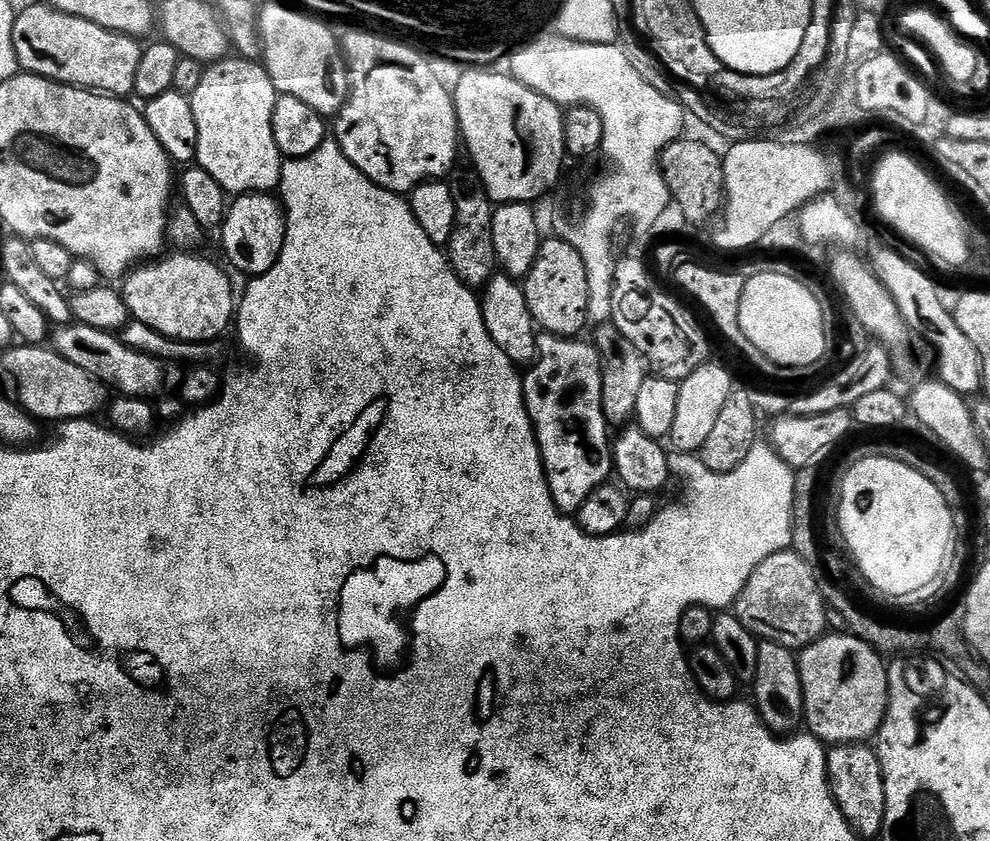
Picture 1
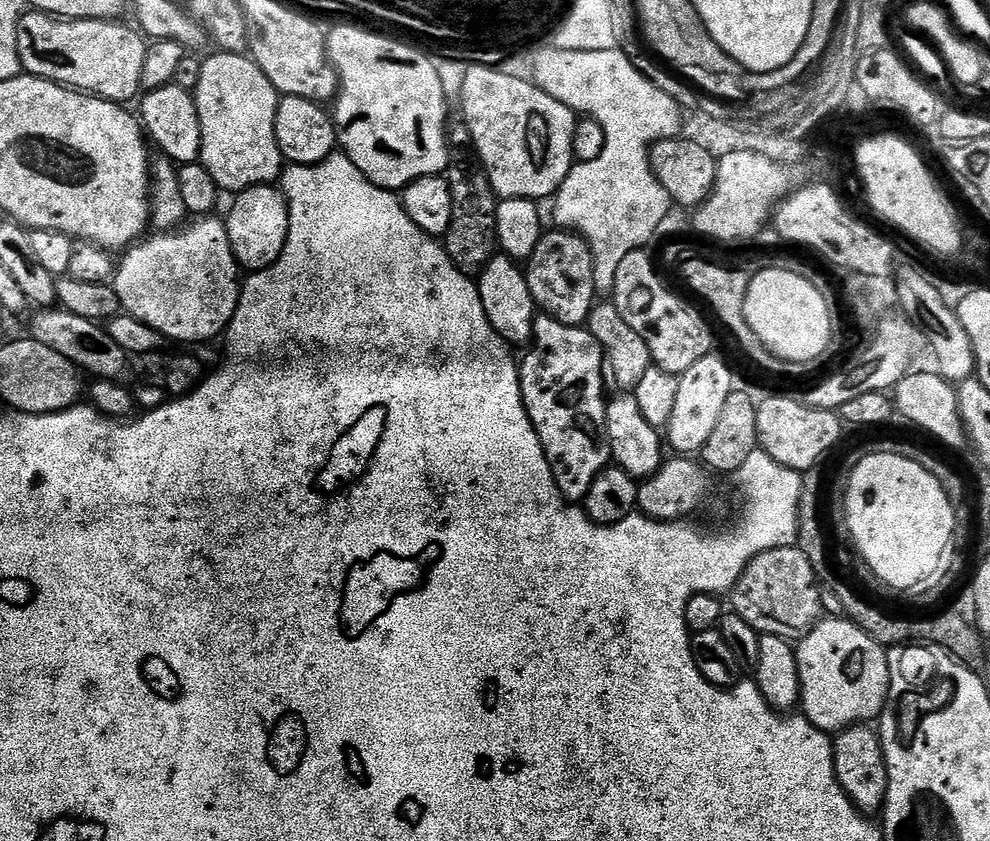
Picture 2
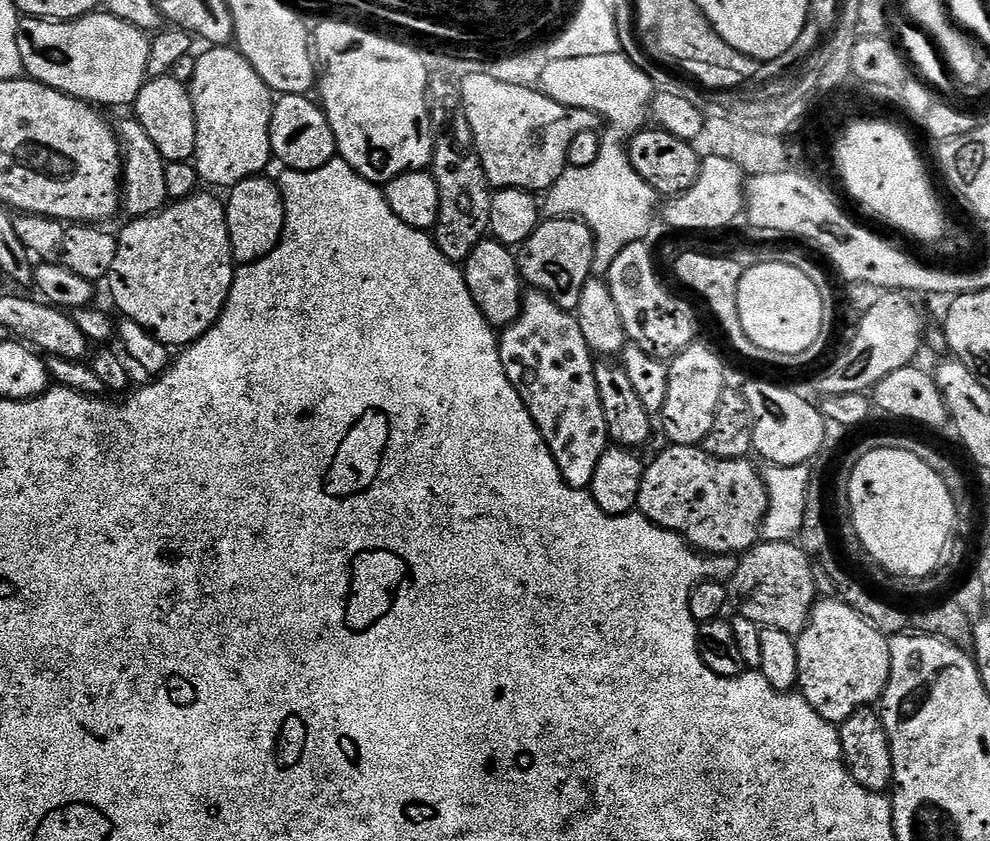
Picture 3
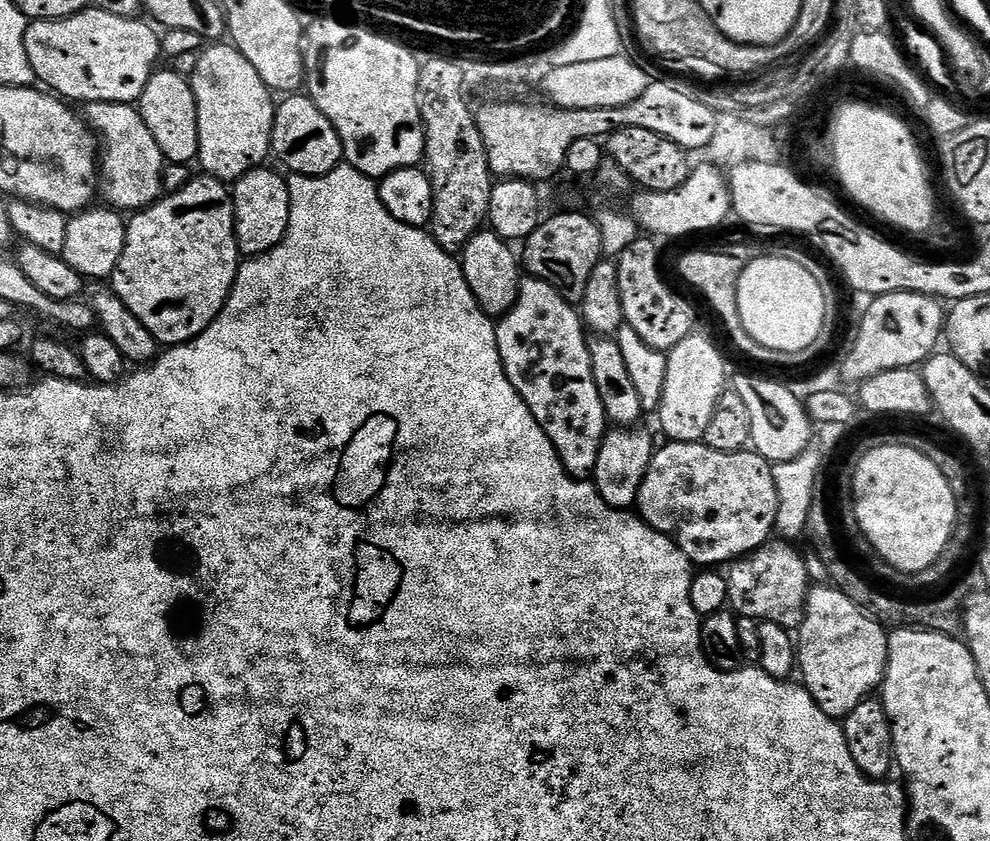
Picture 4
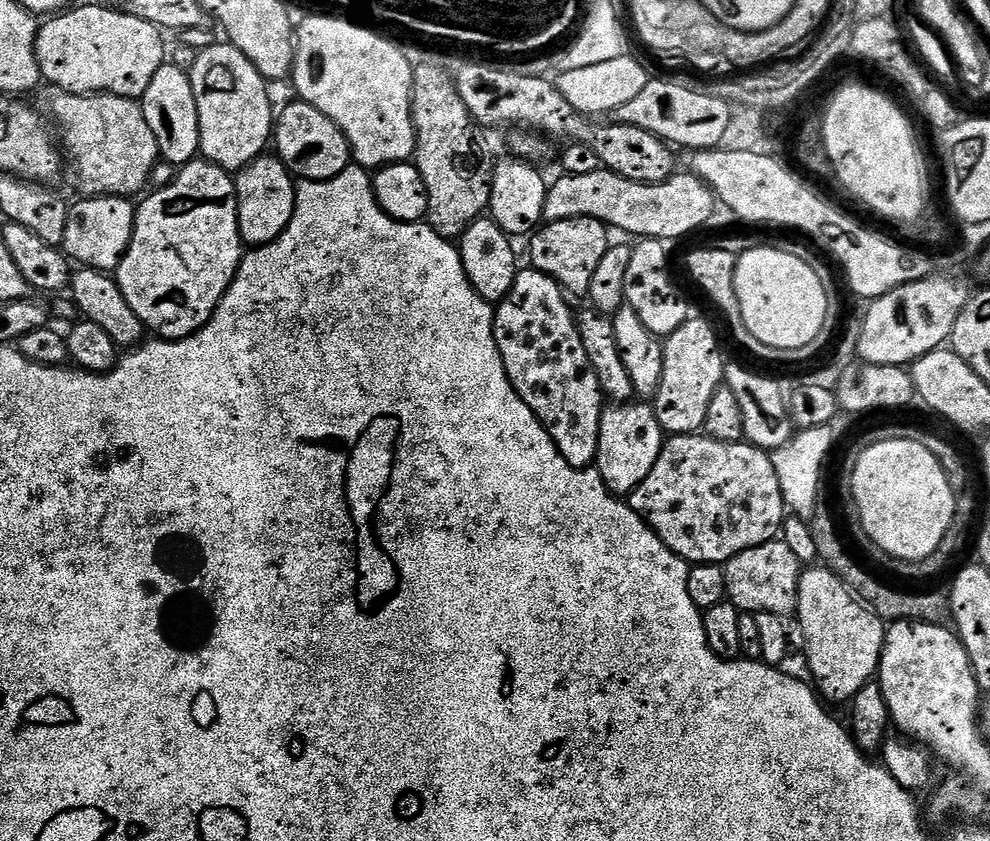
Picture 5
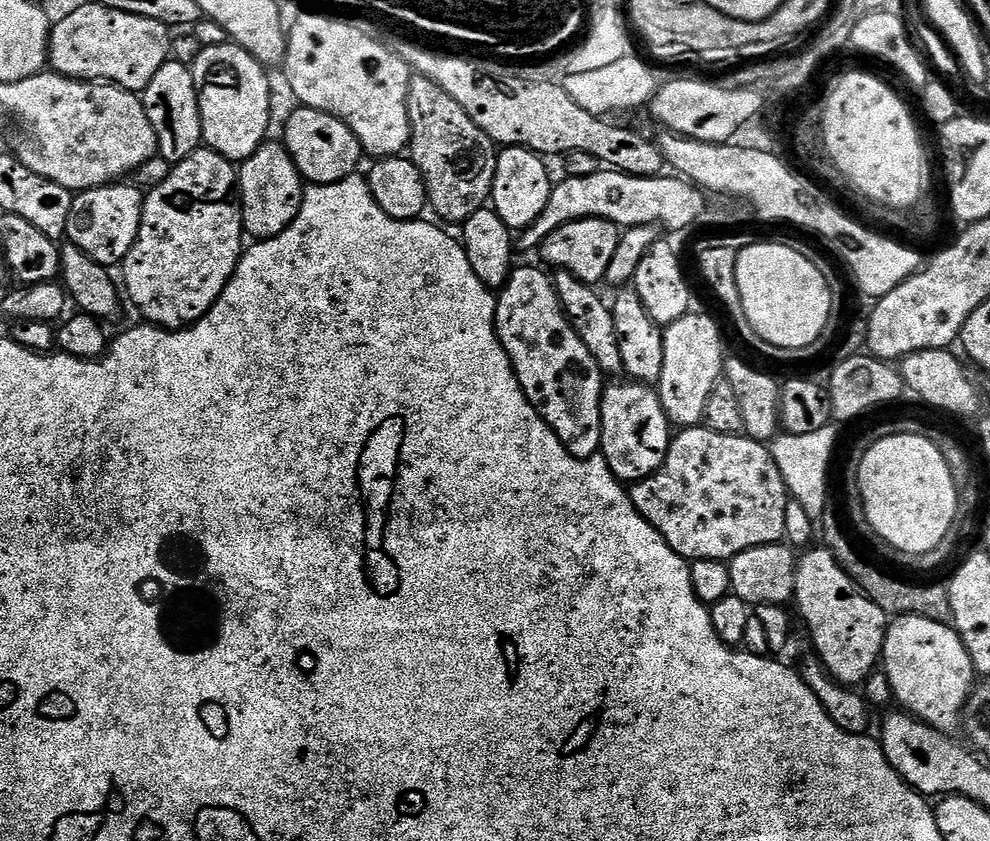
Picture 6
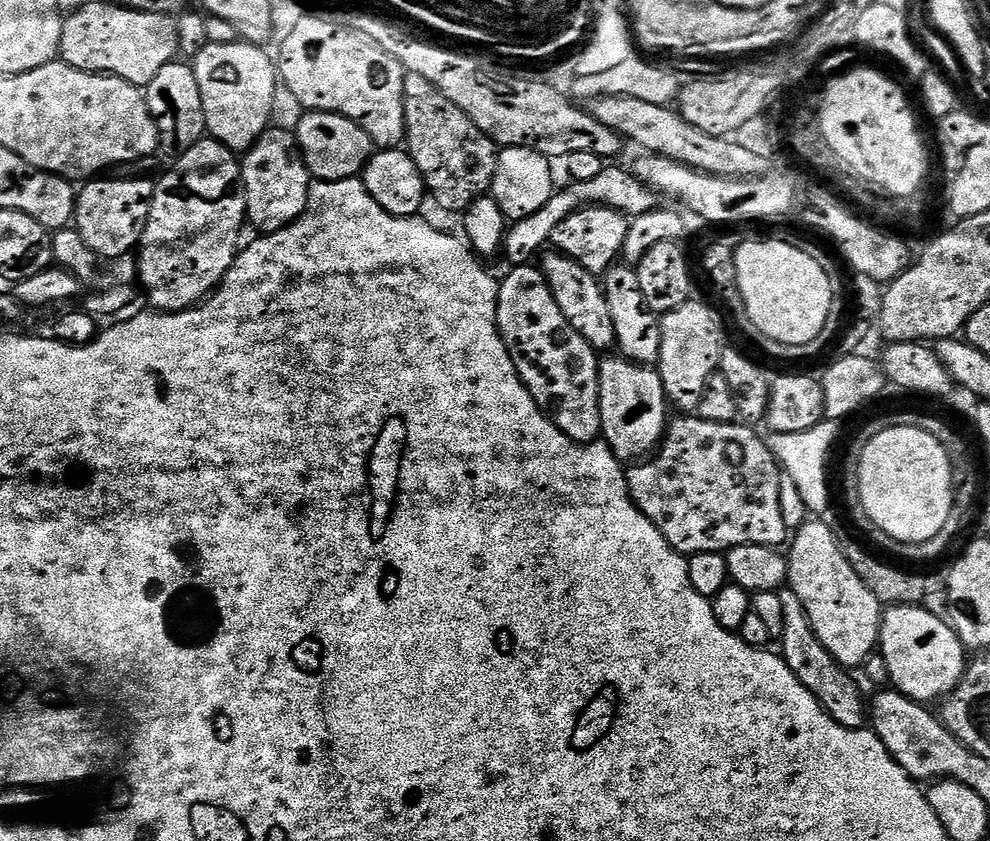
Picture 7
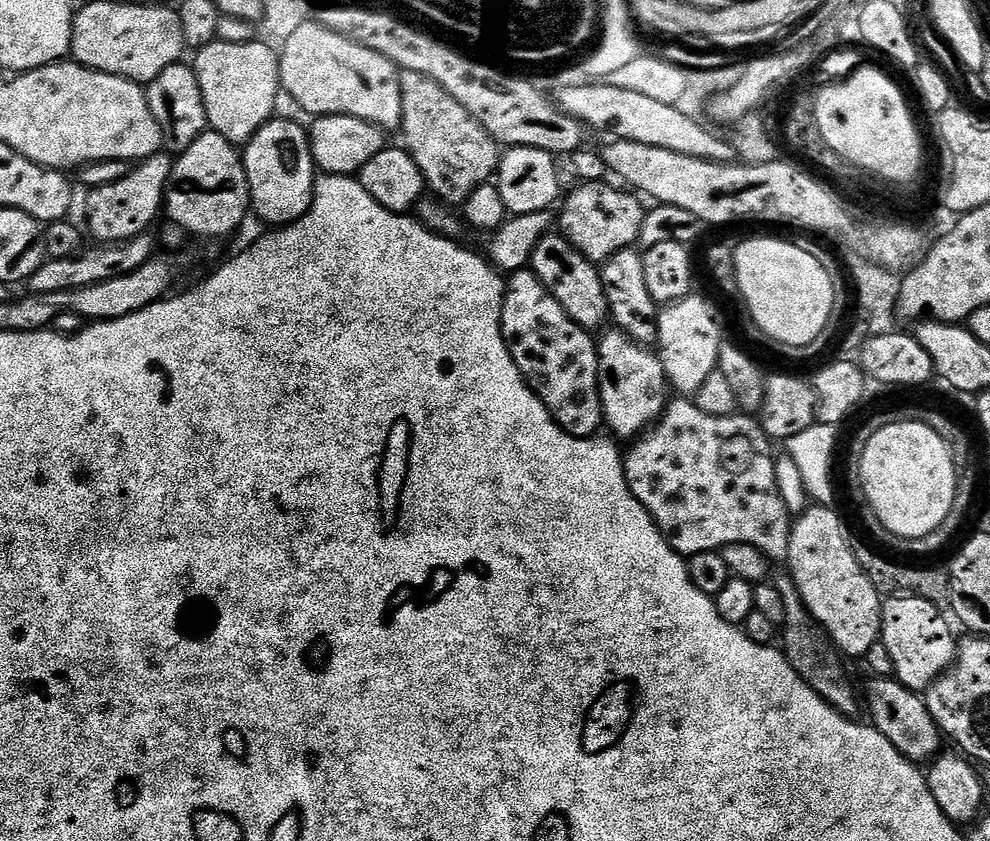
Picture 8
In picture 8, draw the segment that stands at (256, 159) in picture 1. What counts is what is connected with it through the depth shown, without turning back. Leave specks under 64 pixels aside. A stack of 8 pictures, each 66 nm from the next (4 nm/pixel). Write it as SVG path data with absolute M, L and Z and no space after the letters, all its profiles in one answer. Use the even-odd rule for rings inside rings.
M217 42L195 53L194 71L208 115L208 128L231 144L243 146L263 124L273 119L276 95L281 95L280 58L259 42Z

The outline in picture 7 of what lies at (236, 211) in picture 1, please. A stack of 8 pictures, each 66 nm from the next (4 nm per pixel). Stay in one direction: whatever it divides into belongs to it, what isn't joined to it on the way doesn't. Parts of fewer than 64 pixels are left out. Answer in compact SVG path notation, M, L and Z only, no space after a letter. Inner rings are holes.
M269 127L268 131L243 153L242 167L244 170L244 189L246 190L247 223L252 224L260 234L277 232L290 226L304 213L308 205L308 189L310 177L308 168L304 165L304 155L300 152L300 143L296 141L295 131L284 128Z

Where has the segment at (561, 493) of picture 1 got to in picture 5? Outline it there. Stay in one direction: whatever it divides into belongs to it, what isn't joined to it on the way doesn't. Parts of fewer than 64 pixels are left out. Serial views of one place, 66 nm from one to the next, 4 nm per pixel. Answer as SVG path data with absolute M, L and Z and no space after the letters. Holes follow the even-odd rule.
M531 266L521 267L517 271L514 278L514 286L510 290L510 294L506 294L506 298L501 300L494 308L494 338L498 342L498 350L504 359L506 366L506 374L509 382L514 386L514 390L522 398L522 402L526 402L526 406L530 406L530 410L534 410L534 414L542 422L542 426L550 434L550 438L558 446L558 450L566 458L566 462L570 462L570 466L575 468L587 468L595 461L596 451L598 450L598 434L600 433L600 419L606 407L606 397L600 390L598 382L598 374L594 374L594 366L590 362L590 357L586 354L586 346L582 346L582 338L576 329L576 318L573 309L568 309L566 301L566 293L560 287L560 283L554 278L550 278L544 272L539 272L537 268Z

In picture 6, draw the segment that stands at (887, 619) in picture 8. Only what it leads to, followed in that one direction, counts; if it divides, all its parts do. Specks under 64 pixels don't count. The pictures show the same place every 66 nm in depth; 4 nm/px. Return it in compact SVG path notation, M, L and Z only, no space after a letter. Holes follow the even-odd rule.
M914 615L895 617L889 623L888 633L884 636L882 671L890 678L895 703L903 711L912 713L940 732L952 734L955 733L955 728L961 727L964 706L974 687L974 669L970 654L952 624L934 622L930 618Z

